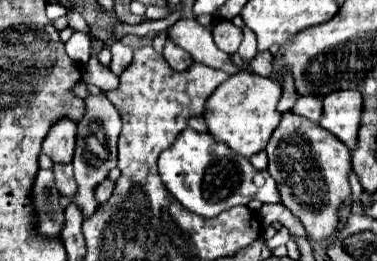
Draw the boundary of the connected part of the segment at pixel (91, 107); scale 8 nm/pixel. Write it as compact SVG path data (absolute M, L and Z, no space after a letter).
M98 93L98 95L90 95L84 99L86 105L86 113L84 117L78 121L78 135L76 135L76 153L74 153L74 177L78 181L78 193L74 197L74 201L78 201L78 205L82 207L84 217L90 217L98 203L94 201L94 187L106 179L108 171L112 167L116 167L116 143L120 137L120 129L122 129L122 121L120 121L120 113L114 109L114 105L108 101L106 93Z

